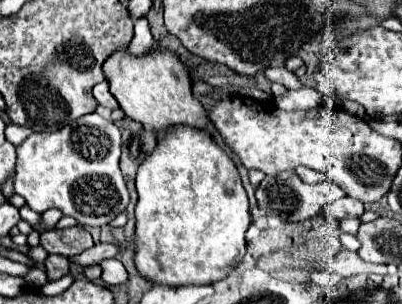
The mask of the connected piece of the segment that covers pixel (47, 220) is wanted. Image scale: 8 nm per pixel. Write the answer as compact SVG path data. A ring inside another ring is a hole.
M48 209L48 211L42 215L40 227L42 227L44 231L48 231L48 229L54 229L54 227L56 227L56 223L60 221L60 217L62 217L62 213L60 213L58 209Z

